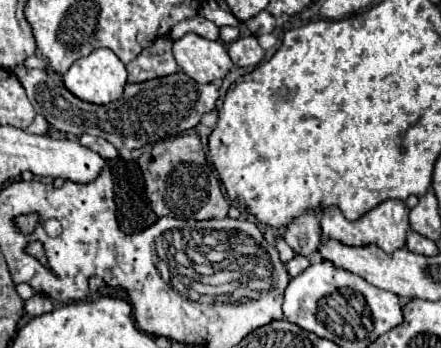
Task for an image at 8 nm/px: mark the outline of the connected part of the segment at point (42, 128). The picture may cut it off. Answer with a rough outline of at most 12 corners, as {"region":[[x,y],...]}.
{"region":[[43,115],[27,127],[27,133],[47,135],[49,123]]}

